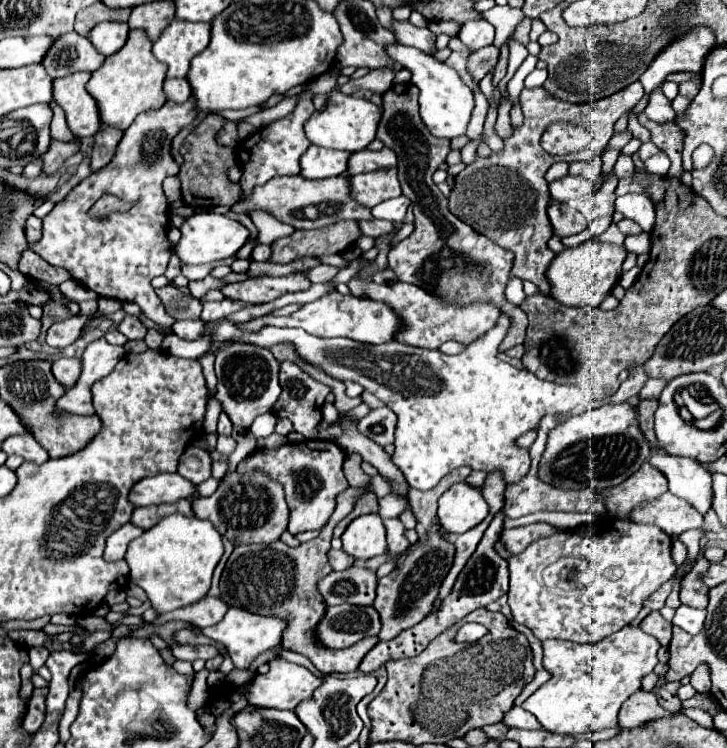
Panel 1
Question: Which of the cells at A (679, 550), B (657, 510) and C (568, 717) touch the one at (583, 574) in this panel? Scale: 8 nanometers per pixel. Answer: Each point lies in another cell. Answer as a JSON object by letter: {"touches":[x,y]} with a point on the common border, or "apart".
{"A":{"touches":[671,554]},"B":{"touches":[652,524]},"C":{"touches":[586,643]}}

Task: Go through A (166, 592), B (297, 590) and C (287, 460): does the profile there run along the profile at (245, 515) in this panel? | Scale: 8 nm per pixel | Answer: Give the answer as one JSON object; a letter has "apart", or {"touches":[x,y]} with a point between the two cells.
{"A":{"touches":[211,523]},"B":{"touches":[257,543]},"C":{"touches":[274,480]}}

